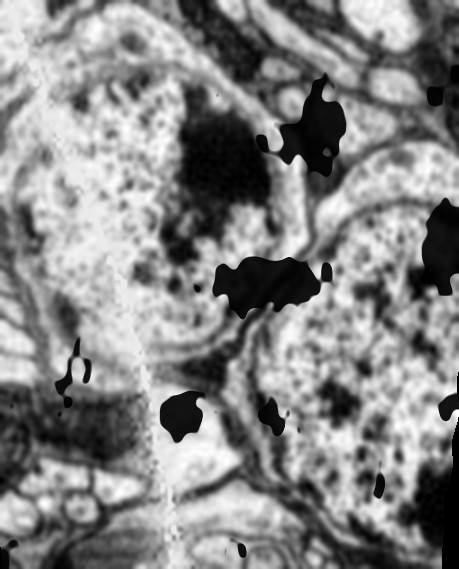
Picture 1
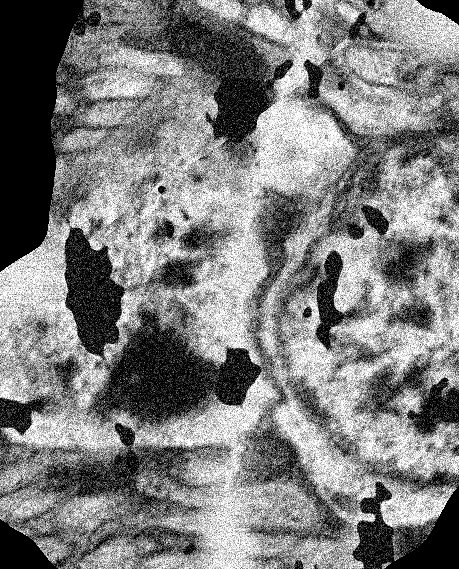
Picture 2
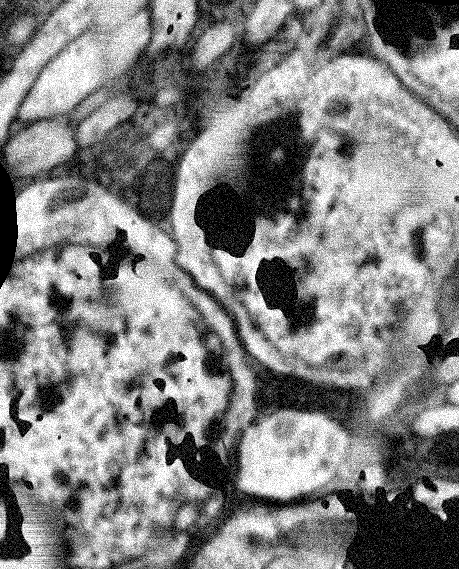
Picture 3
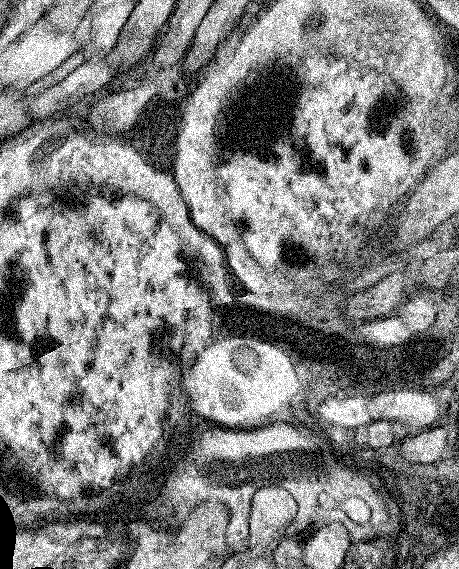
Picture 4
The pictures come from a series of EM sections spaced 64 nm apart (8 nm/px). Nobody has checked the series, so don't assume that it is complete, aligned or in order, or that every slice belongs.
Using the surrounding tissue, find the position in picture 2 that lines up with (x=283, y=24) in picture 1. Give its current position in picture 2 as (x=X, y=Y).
(x=133, y=525)

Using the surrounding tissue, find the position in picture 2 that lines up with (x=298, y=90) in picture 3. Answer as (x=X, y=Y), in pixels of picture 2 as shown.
(x=82, y=414)

